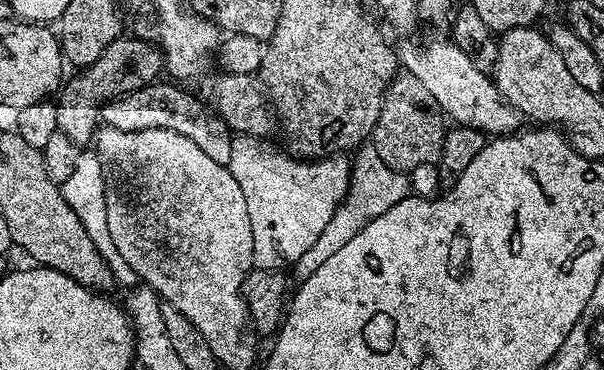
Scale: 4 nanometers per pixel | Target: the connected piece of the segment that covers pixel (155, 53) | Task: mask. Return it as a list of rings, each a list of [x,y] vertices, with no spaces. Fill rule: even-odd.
[[[123,35],[108,45],[100,59],[91,62],[80,75],[61,88],[57,100],[57,127],[76,146],[91,144],[101,120],[101,108],[108,102],[153,84],[164,69],[162,51],[152,42]]]

